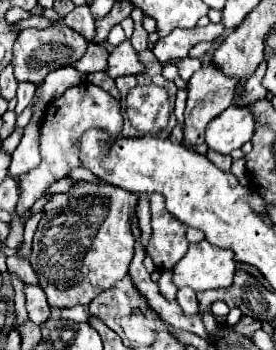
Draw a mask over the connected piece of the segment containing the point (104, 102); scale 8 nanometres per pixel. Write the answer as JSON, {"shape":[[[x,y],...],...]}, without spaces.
{"shape":[[[83,82],[73,88],[69,88],[61,98],[55,98],[49,102],[41,126],[41,164],[31,170],[29,174],[21,174],[19,184],[21,184],[21,196],[17,202],[17,214],[21,216],[25,210],[29,210],[41,196],[45,196],[47,188],[55,184],[61,178],[67,178],[69,172],[77,166],[81,166],[79,158],[79,140],[81,134],[85,134],[91,128],[105,130],[109,138],[119,138],[123,126],[123,118],[119,112],[119,102],[105,92],[103,88]]]}

